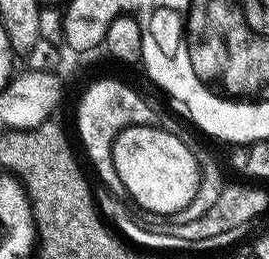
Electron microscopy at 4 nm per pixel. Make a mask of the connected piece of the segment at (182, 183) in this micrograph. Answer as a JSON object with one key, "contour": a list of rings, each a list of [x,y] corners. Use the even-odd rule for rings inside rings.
{"contour":[[[128,127],[115,137],[113,146],[115,173],[123,181],[125,195],[153,217],[171,215],[190,205],[201,179],[201,171],[184,138],[164,131],[163,127]]]}

